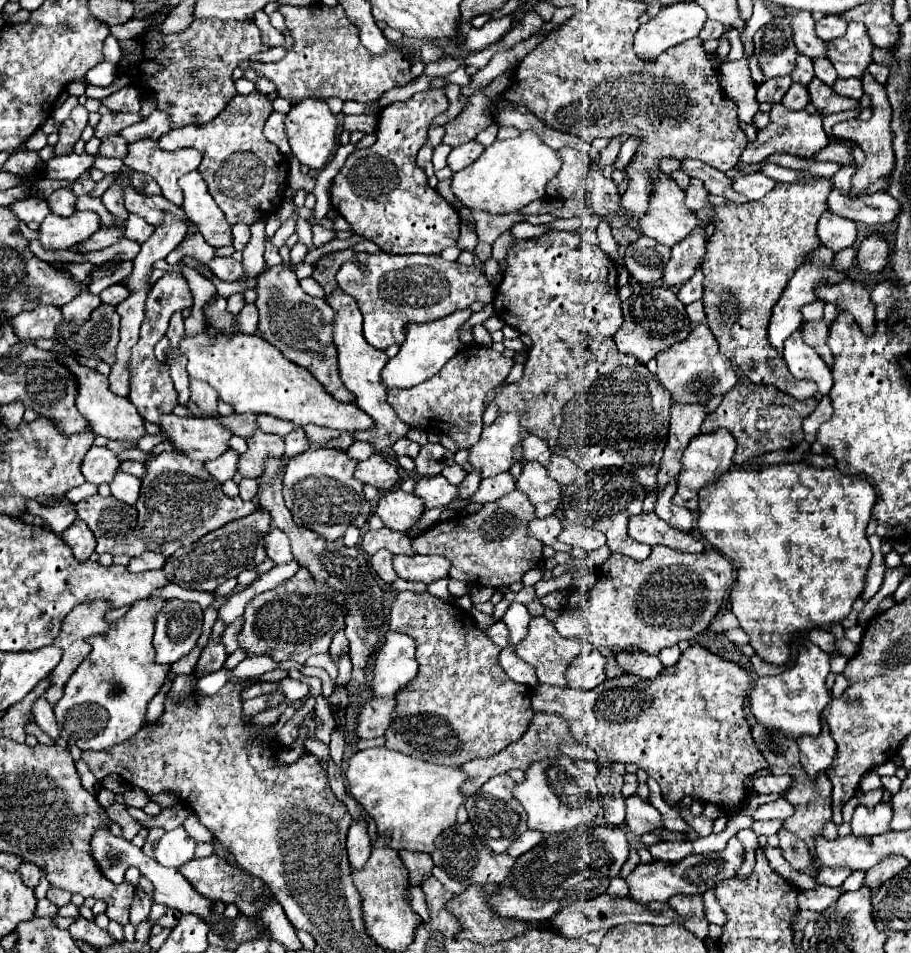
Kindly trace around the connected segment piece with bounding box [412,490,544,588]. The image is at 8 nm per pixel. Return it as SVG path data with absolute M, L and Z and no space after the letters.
M520 490L502 496L496 502L470 516L458 516L434 524L424 534L412 540L416 554L438 554L450 560L448 578L464 580L480 586L510 586L542 562L542 544L528 536L528 524L534 520L534 506Z

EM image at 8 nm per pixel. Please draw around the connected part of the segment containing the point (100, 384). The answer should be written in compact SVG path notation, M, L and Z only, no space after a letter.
M60 354L58 360L60 360L60 364L64 364L76 376L76 390L78 390L78 394L76 394L76 408L92 424L94 432L98 436L106 436L110 440L118 438L118 440L138 442L138 438L144 434L144 420L136 412L136 406L128 398L112 394L110 388L108 388L108 378L102 376L100 372L78 364L68 354Z

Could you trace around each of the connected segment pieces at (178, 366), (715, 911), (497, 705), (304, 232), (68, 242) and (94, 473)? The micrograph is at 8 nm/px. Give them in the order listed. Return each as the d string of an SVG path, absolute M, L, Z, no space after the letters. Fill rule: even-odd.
M176 356L176 360L172 360L170 366L170 376L172 376L172 382L178 390L178 402L186 406L186 400L190 398L190 378L188 378L188 372L186 372L186 360L184 356Z
M709 889L703 893L705 907L705 918L709 923L722 926L726 922L726 915L715 897L714 889Z
M400 592L398 598L394 600L392 604L392 614L390 614L390 630L392 632L400 632L400 634L408 634L414 638L416 642L416 660L418 660L418 674L414 680L410 680L406 684L406 688L402 688L398 694L396 694L396 708L392 712L392 724L390 728L386 730L386 748L390 750L398 750L398 752L404 752L412 758L418 758L418 760L426 760L426 762L432 762L432 764L442 764L442 766L462 766L466 764L468 760L476 760L476 758L490 758L494 754L498 754L500 750L504 750L508 744L516 742L522 738L522 734L528 730L532 718L534 718L534 710L531 707L531 689L522 686L522 684L516 684L500 666L498 662L498 654L500 654L500 648L480 630L476 628L472 616L460 608L456 608L454 604L450 602L444 602L444 600L436 600L432 602L432 598L438 598L438 596L432 596L430 592L422 592L422 594L416 594L416 592Z
M298 218L298 224L296 224L296 234L298 234L298 238L300 238L298 242L302 242L302 244L308 248L308 252L316 248L316 246L314 246L314 242L312 242L312 225L306 220Z
M74 212L72 216L48 214L40 224L40 244L46 250L66 250L88 240L100 228L96 212Z
M92 446L82 460L82 474L84 474L86 482L98 484L98 486L110 484L114 480L118 466L120 466L120 462L118 462L116 454L112 454L108 448Z

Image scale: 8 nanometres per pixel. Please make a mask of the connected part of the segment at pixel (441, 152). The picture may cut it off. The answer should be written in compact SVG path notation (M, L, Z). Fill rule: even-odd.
M438 144L438 146L434 148L434 168L436 168L436 170L440 170L440 168L446 166L446 158L448 158L450 150L452 150L452 148L448 148L446 144Z

